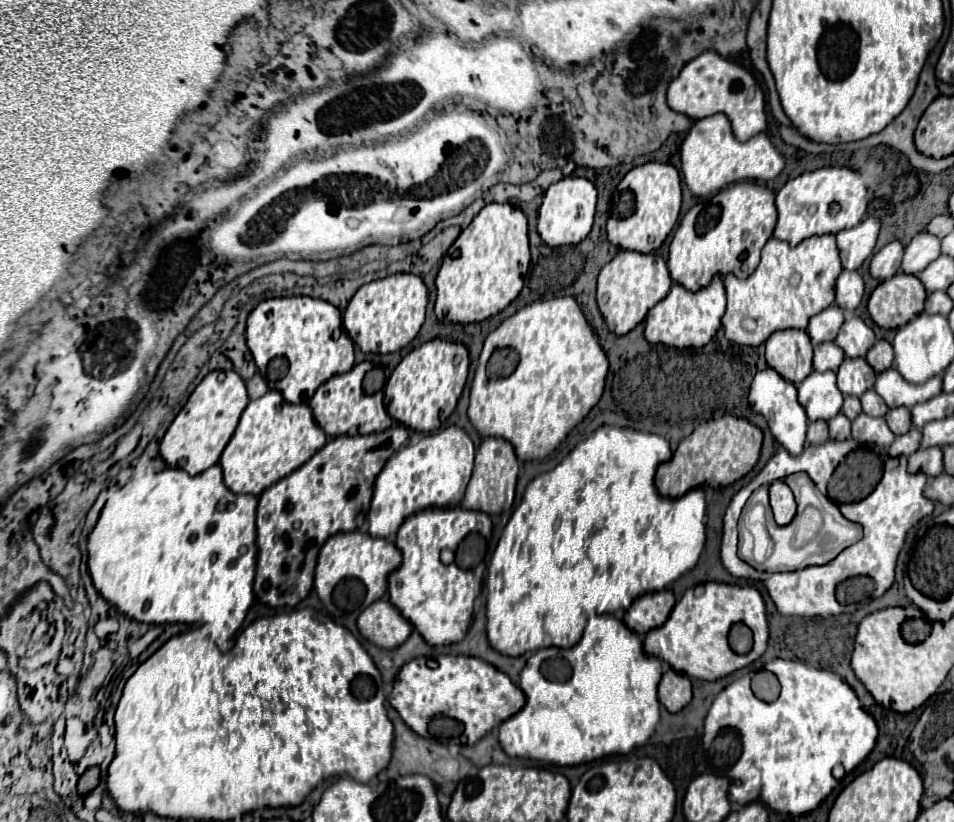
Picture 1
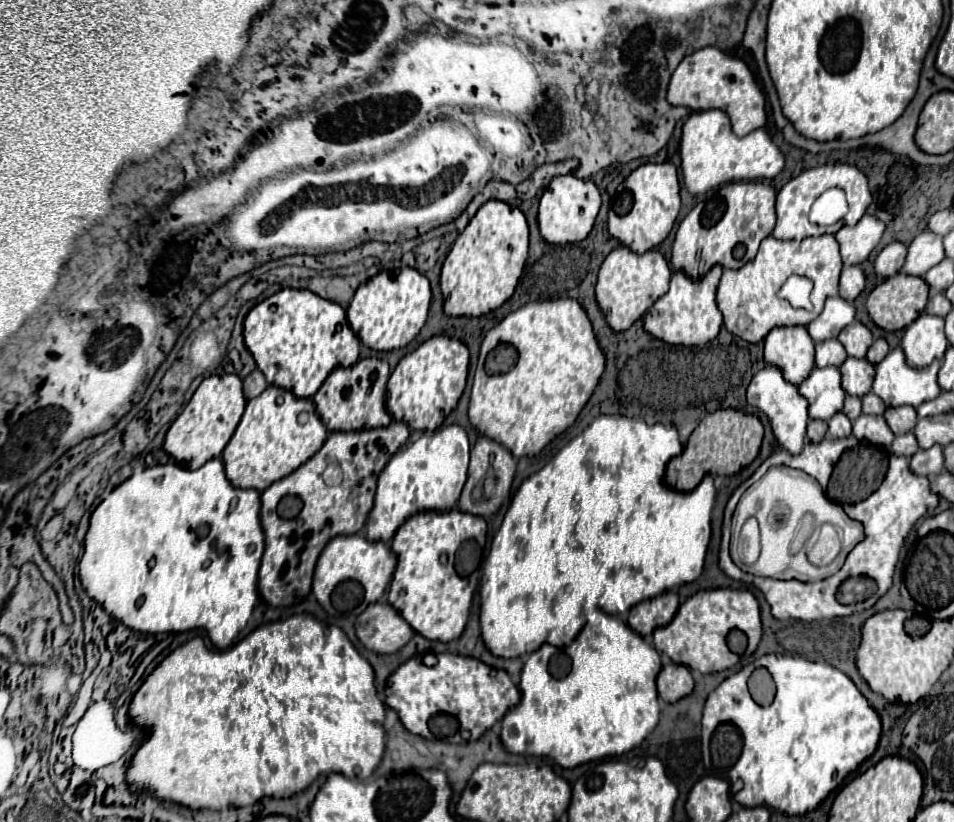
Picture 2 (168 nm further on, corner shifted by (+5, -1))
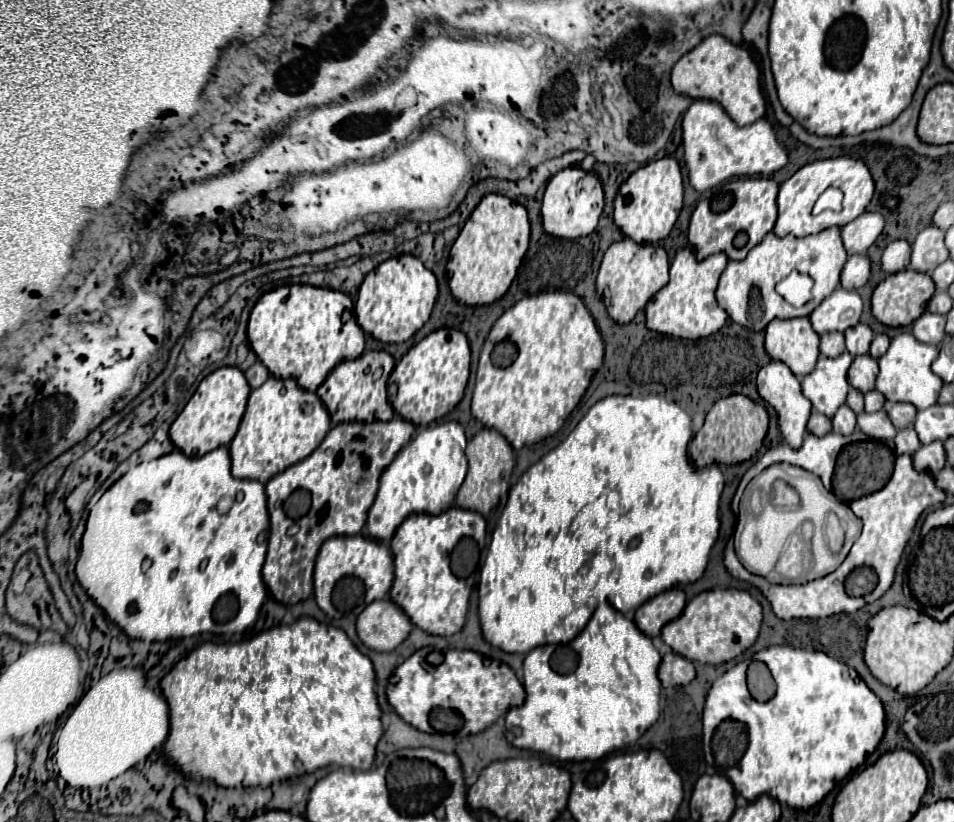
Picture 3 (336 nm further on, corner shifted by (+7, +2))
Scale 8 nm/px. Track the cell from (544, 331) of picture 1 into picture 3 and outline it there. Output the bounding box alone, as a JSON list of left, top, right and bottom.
[472,292,602,450]

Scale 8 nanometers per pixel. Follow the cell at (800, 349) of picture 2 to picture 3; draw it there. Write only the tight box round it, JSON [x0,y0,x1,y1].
[766,318,818,376]

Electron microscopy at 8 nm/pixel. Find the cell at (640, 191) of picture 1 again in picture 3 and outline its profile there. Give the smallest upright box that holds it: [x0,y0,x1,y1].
[614,156,684,244]

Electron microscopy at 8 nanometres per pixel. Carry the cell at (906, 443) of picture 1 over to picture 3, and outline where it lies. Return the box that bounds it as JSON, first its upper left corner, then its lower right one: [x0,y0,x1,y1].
[894,426,920,454]

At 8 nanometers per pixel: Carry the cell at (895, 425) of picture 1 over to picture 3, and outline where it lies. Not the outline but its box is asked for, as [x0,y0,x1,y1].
[884,402,916,430]

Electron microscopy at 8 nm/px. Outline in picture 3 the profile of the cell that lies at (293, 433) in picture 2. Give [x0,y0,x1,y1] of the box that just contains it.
[230,376,328,484]

